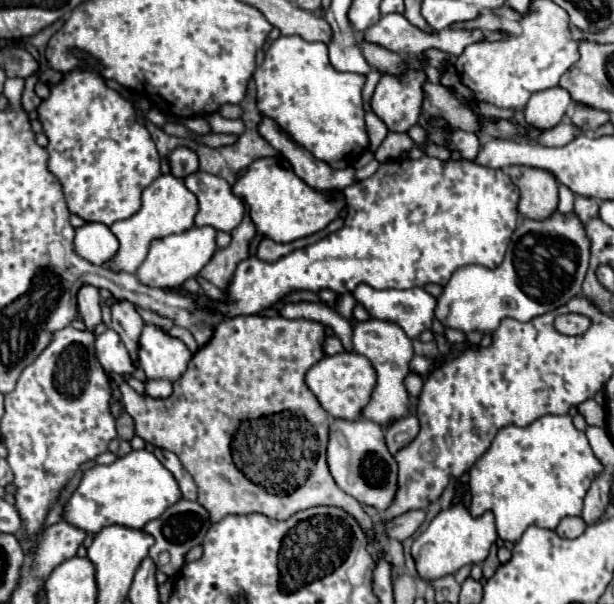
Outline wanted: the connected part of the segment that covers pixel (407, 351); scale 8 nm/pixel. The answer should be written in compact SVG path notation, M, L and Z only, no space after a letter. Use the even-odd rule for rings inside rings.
M368 319L368 321L358 321L354 325L352 341L354 341L354 351L364 355L374 365L374 369L378 373L378 385L372 393L372 401L364 409L364 417L386 427L392 419L398 419L408 413L408 391L404 387L404 377L410 371L408 363L414 355L412 339L394 321Z

